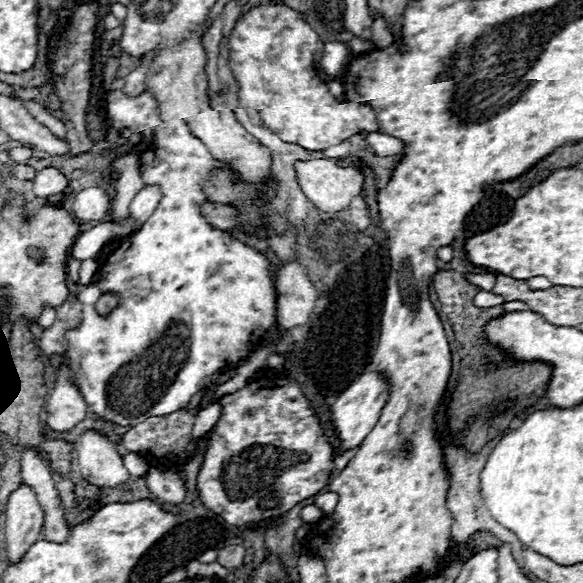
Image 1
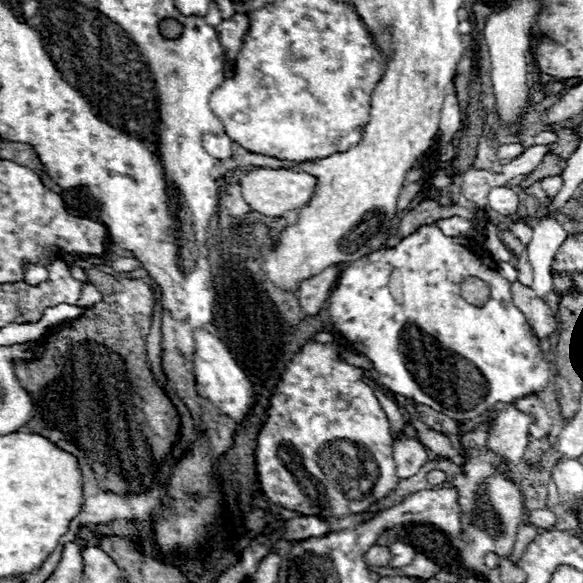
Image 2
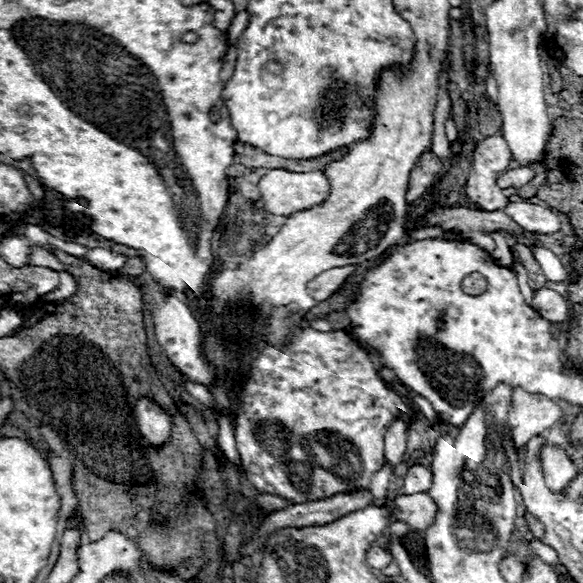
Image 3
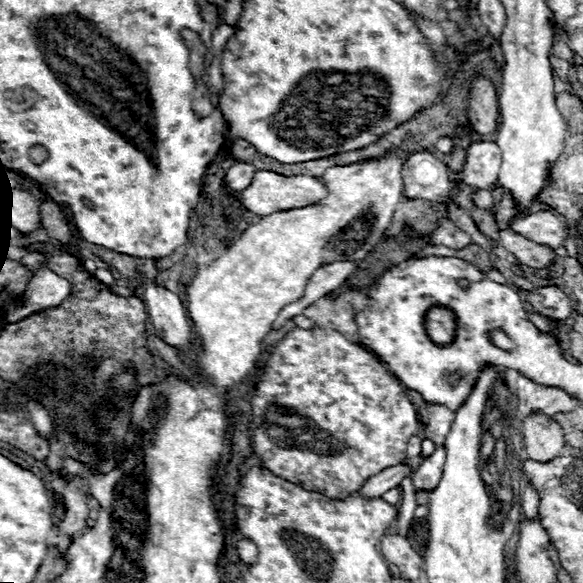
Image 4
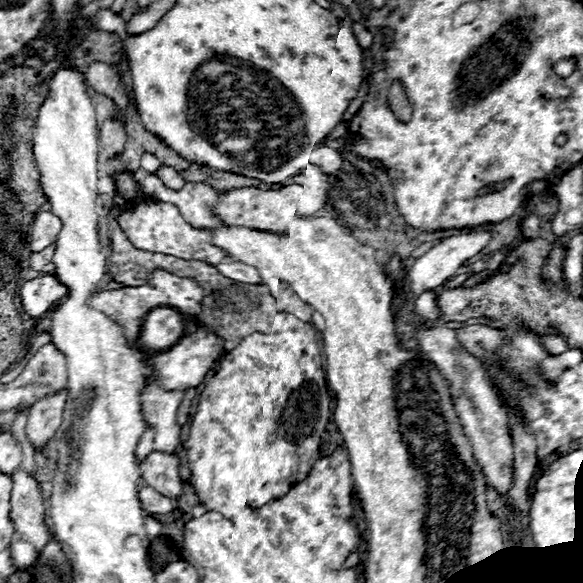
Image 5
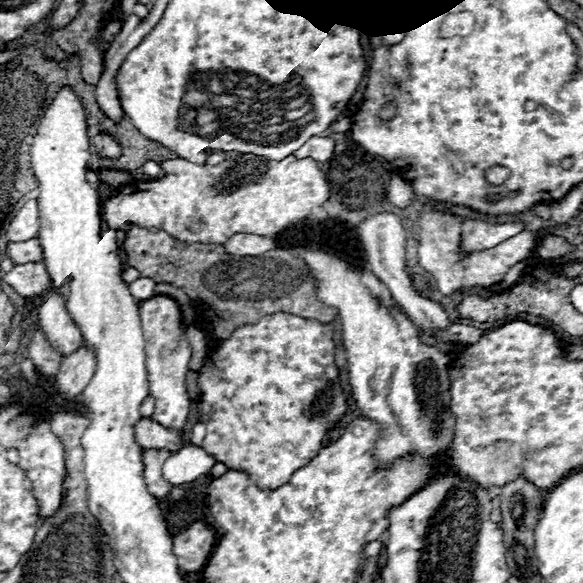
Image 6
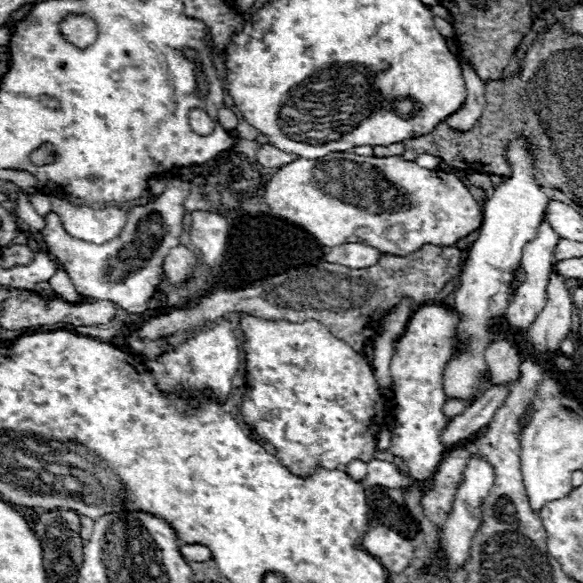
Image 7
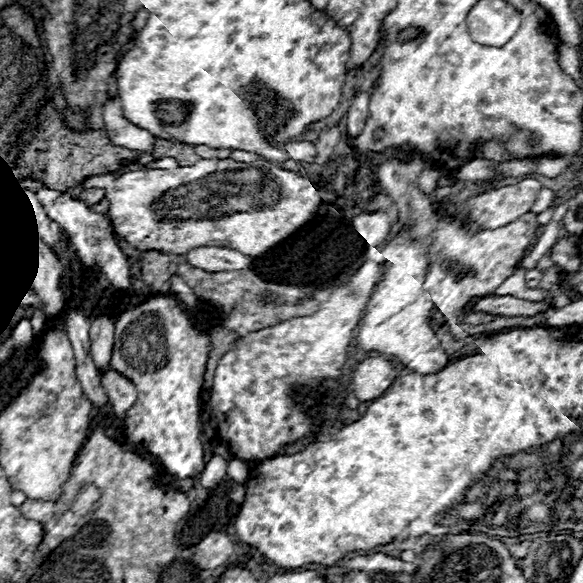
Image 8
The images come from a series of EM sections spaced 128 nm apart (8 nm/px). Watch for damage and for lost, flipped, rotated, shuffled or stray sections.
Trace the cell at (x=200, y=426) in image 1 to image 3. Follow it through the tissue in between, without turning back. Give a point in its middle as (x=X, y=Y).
(x=378, y=488)

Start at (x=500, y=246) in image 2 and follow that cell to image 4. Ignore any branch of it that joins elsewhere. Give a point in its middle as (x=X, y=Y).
(x=464, y=221)

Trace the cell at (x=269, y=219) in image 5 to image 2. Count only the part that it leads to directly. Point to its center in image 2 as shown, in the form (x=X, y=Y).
(x=269, y=192)

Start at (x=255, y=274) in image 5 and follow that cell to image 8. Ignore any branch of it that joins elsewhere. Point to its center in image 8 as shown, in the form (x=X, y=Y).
(x=212, y=260)

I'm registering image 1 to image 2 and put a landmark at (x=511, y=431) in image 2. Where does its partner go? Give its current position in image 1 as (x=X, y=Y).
(x=85, y=439)

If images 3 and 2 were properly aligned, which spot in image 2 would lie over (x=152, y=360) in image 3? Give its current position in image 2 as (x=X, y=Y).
(x=165, y=367)

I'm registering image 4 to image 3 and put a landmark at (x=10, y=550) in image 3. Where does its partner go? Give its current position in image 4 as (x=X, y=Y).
(x=7, y=546)

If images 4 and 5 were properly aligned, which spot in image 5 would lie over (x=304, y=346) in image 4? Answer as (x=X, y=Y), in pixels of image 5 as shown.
(x=287, y=329)

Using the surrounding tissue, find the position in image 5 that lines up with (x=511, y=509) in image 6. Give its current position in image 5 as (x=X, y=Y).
(x=510, y=496)

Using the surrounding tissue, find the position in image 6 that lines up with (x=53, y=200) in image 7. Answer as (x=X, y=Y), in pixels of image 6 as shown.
(x=542, y=200)

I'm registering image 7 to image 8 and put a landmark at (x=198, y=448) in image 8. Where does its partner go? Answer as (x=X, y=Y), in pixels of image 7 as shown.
(x=391, y=446)

